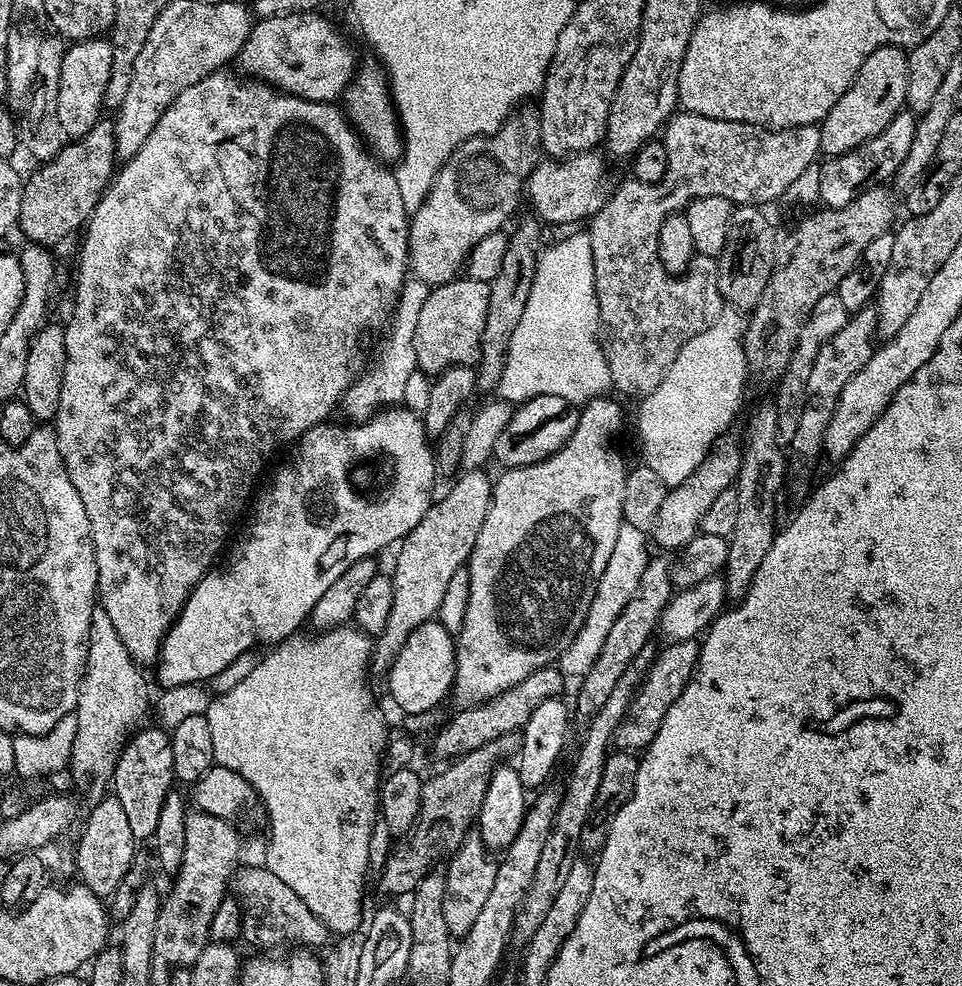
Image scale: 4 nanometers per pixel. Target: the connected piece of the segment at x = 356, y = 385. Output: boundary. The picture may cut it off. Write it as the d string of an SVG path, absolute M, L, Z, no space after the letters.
M415 278L405 279L404 285L400 288L400 296L396 299L396 307L390 317L390 323L386 328L388 341L384 344L384 353L380 356L380 362L370 372L365 371L344 391L342 412L344 408L352 424L361 424L375 416L377 412L403 405L408 379L418 371L416 367L418 354L414 354L414 330L418 328L418 317L429 291L430 286L426 282Z

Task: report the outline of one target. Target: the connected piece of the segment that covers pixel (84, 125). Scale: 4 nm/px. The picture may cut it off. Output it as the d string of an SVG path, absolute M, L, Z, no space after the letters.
M111 39L78 40L67 45L58 82L58 122L62 125L65 137L84 136L102 119L106 82L110 82L111 61Z

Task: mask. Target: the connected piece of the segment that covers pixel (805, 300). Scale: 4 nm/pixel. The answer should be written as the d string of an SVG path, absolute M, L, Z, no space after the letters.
M884 186L865 188L858 194L858 198L854 198L854 202L841 208L824 206L821 209L821 212L806 217L785 240L783 237L776 254L776 268L770 274L770 282L766 290L762 290L762 298L758 298L758 306L751 309L747 317L744 330L744 353L749 373L753 377L779 378L787 372L788 363L796 349L798 334L802 334L802 326L810 310L818 306L822 297L831 296L837 291L839 283L860 263L860 257L864 255L866 246L869 246L874 238L878 238L893 227L892 215L896 212L895 206L892 205L892 196Z

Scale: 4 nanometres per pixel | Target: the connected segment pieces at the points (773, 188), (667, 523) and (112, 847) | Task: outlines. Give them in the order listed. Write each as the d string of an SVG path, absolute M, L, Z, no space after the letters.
M683 110L673 114L664 125L662 139L668 155L664 177L657 184L625 179L625 184L618 185L613 192L611 189L604 205L591 217L586 228L590 250L594 254L594 286L600 311L602 347L610 366L612 388L620 391L621 397L649 396L662 378L666 378L674 358L678 358L678 350L682 350L690 338L702 334L702 330L706 330L706 326L710 326L726 307L718 286L720 265L713 257L697 254L690 266L679 274L667 272L662 266L658 258L658 234L662 222L687 208L688 203L698 196L724 196L727 200L740 202L745 197L752 198L756 192L755 203L768 206L771 200L783 197L790 182L794 182L802 170L813 167L817 163L816 156L821 155L820 130L815 124L773 130L746 122L706 118Z
M725 434L713 444L708 451L708 457L700 463L698 470L694 470L694 474L690 474L690 478L686 478L686 482L667 489L661 509L658 510L656 521L650 529L651 543L655 547L656 544L660 547L657 549L668 550L664 548L672 548L671 550L679 550L683 548L686 542L690 542L692 537L697 535L703 515L706 514L708 507L713 504L714 498L735 485L736 476L740 472L742 454L740 453L741 445L737 441L735 444L730 437L731 435Z
M108 794L105 800L100 800L93 806L92 813L80 832L80 841L77 839L74 847L79 883L85 884L98 897L111 898L114 890L118 890L122 878L126 878L126 870L130 870L132 859L138 855L138 841L114 794Z

